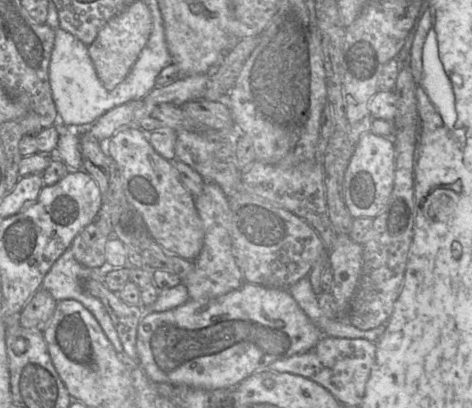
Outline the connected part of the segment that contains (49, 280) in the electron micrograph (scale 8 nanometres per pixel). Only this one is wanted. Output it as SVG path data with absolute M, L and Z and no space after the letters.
M70 247L65 250L65 252L54 262L52 267L49 269L47 274L44 276L41 288L47 290L52 297L58 302L64 299L73 299L80 302L86 309L88 309L93 316L96 318L98 323L100 324L102 330L104 331L105 335L107 336L108 340L113 345L117 354L122 358L124 354L123 346L119 339L118 333L113 325L113 322L106 311L102 302L89 294L86 289L84 288L84 282L88 279L97 279L101 282L104 281L105 276L109 271L112 269L116 269L115 267L108 268L88 268L81 265L73 256Z

